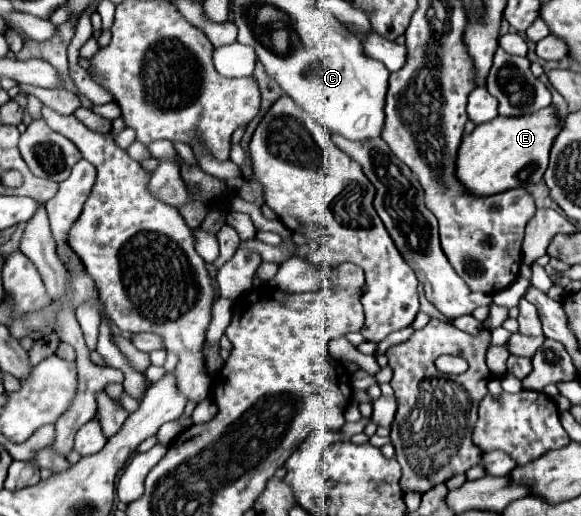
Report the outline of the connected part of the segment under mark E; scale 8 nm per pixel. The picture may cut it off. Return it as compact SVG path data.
M550 104L528 116L496 116L492 122L478 124L472 134L462 138L458 150L458 180L476 196L492 196L516 186L528 186L542 180L554 138L560 134L560 114Z

